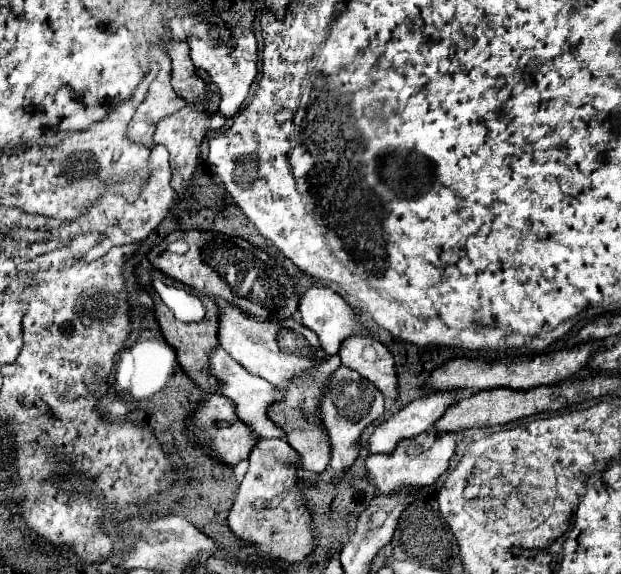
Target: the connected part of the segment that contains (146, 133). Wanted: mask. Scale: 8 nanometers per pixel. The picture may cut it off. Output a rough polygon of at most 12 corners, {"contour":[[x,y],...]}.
{"contour":[[161,46],[149,58],[161,70],[137,108],[129,138],[153,148],[155,124],[187,102],[171,88],[171,58]]}

